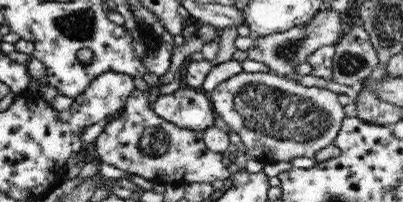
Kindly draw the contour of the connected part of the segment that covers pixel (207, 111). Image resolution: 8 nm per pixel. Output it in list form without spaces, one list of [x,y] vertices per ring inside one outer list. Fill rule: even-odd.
[[[179,89],[173,94],[159,95],[153,110],[166,121],[181,128],[203,131],[214,125],[216,113],[211,101],[199,89]]]

